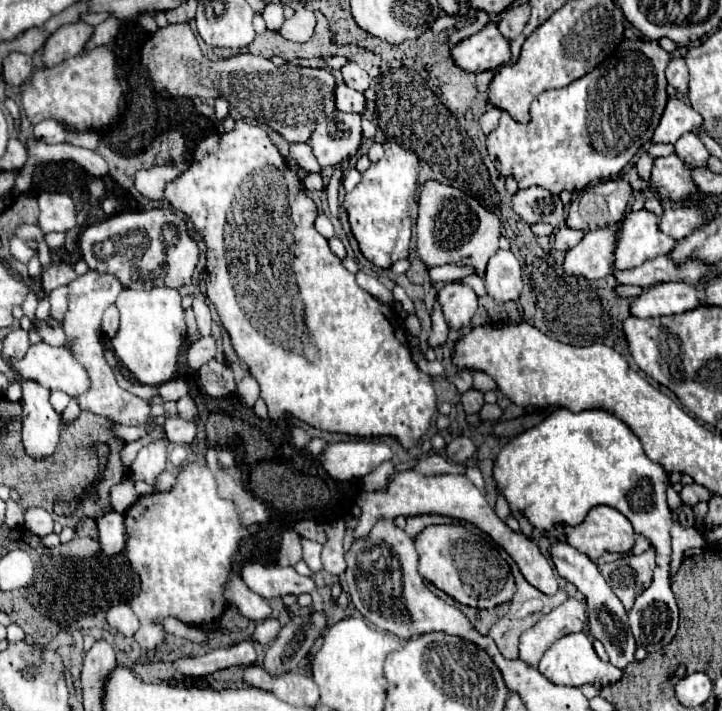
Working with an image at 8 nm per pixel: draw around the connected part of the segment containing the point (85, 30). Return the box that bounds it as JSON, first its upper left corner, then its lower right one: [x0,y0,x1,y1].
[43,21,93,67]

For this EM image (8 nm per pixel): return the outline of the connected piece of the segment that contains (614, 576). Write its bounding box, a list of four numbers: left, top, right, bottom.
[599,547,655,611]

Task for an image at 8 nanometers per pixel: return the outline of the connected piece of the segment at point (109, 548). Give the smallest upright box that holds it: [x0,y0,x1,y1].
[97,511,125,555]

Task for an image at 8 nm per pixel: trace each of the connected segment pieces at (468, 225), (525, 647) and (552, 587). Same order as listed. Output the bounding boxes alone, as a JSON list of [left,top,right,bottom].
[[417,181,499,271],[519,597,587,667],[355,469,557,595]]

